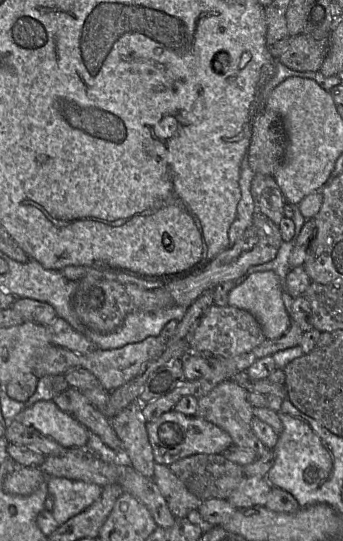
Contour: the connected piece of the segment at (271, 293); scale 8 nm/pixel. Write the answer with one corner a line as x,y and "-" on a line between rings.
271,270
254,272
242,277
242,281
229,292
228,305
251,313
268,340
284,335
292,323
282,300
279,277

